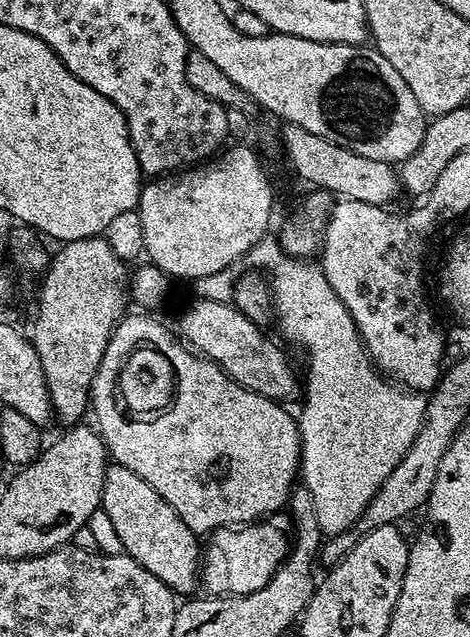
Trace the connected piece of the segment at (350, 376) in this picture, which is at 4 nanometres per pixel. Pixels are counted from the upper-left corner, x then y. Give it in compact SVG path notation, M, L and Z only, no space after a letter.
M270 235L251 247L248 260L255 270L270 273L268 288L279 331L310 356L306 377L304 373L306 402L297 418L302 436L300 477L312 495L316 521L331 537L357 524L375 491L412 447L426 418L426 397L379 372L358 338L348 307L317 264L289 256Z

